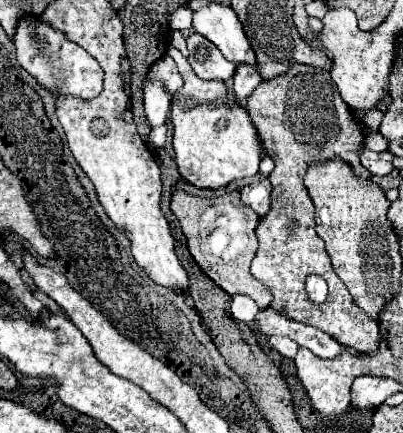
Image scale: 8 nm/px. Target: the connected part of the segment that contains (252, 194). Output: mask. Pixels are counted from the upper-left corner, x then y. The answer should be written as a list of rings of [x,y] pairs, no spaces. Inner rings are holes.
[[[260,179],[252,185],[246,185],[240,189],[242,193],[242,203],[252,207],[260,217],[264,217],[270,209],[270,193],[272,193],[272,185],[268,179]]]

